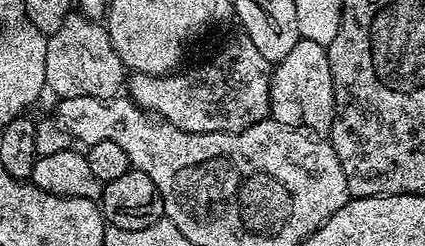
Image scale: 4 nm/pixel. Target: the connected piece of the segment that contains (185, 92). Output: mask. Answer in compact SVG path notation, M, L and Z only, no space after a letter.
M243 33L236 36L209 63L200 63L189 71L177 69L167 75L129 74L126 95L143 111L165 119L190 133L230 133L246 129L269 118L270 85L273 64L258 53L254 41Z

